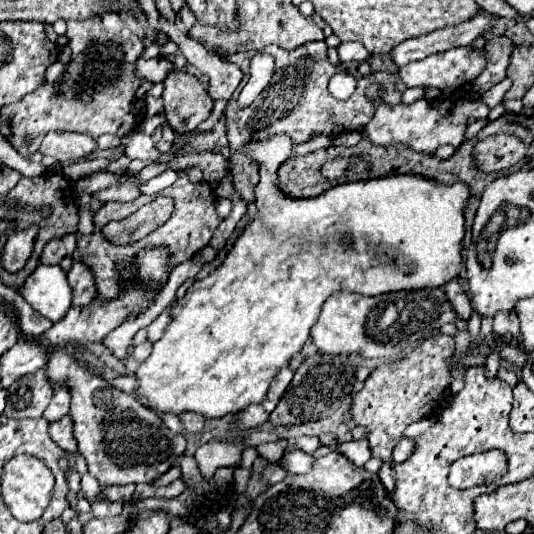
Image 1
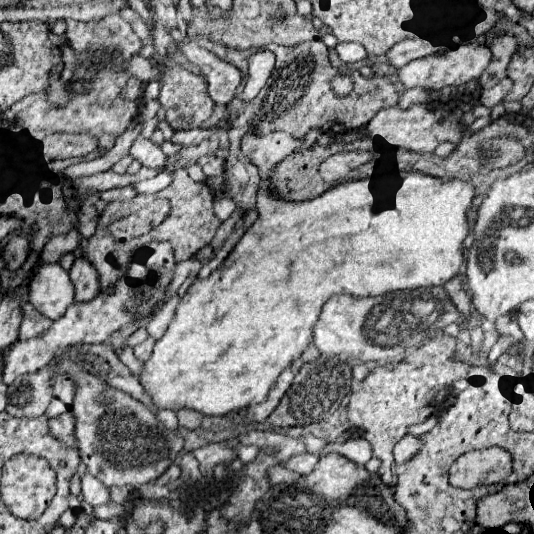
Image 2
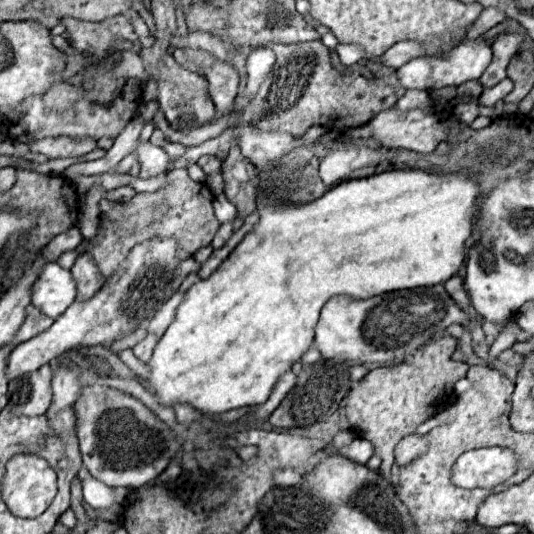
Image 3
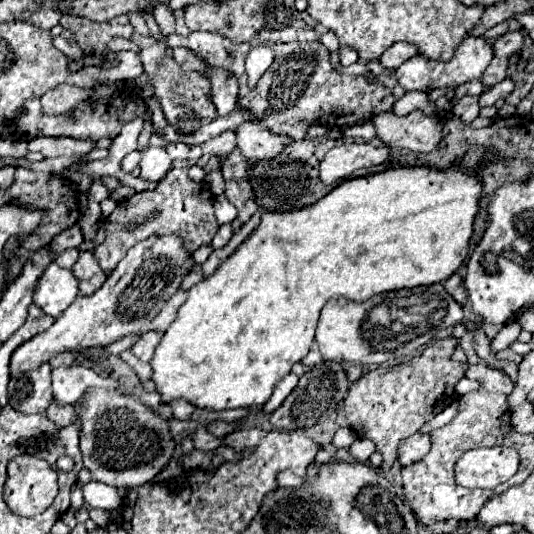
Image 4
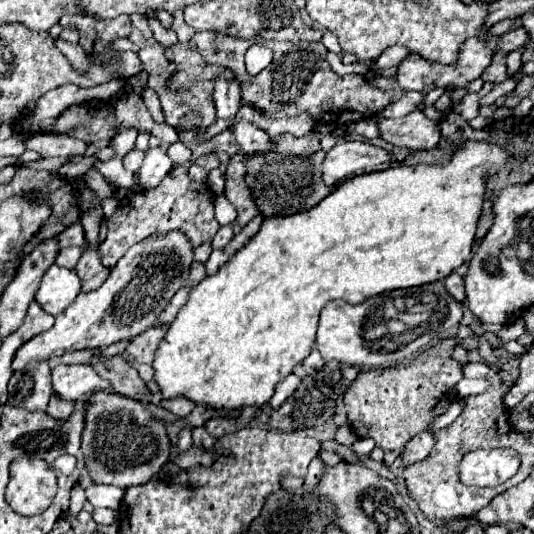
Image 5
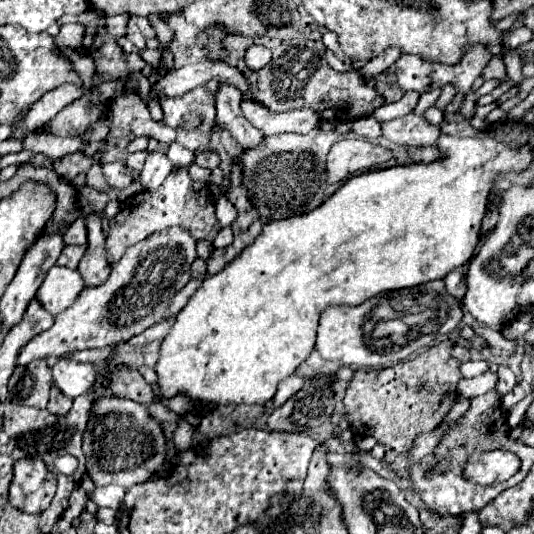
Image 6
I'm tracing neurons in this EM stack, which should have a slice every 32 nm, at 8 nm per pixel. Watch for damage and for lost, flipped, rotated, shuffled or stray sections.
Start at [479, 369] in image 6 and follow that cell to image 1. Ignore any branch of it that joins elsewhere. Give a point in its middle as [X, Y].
[434, 516]

